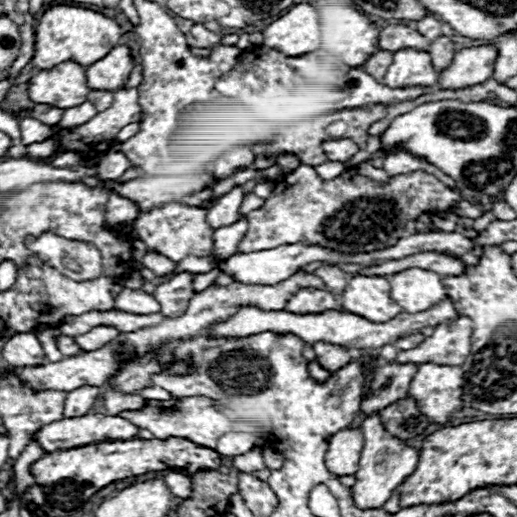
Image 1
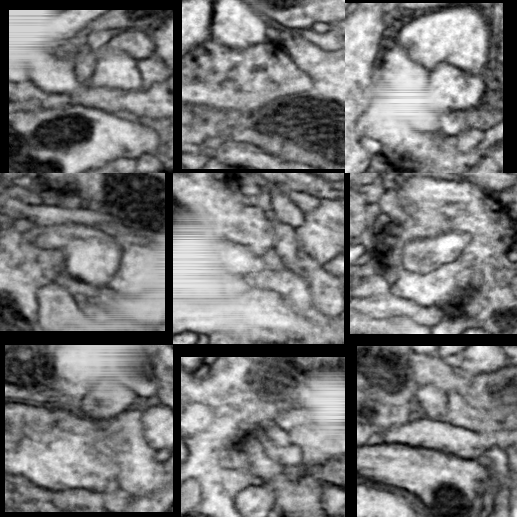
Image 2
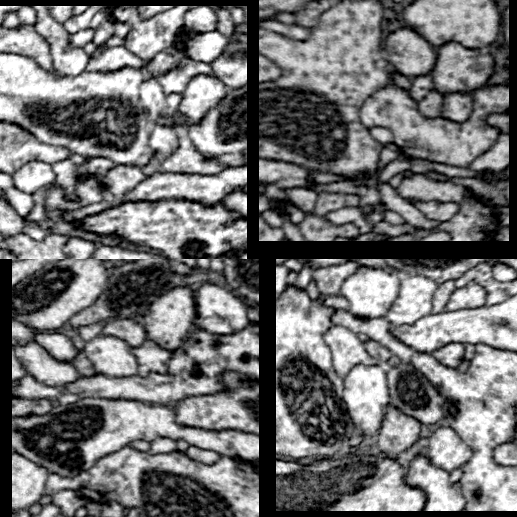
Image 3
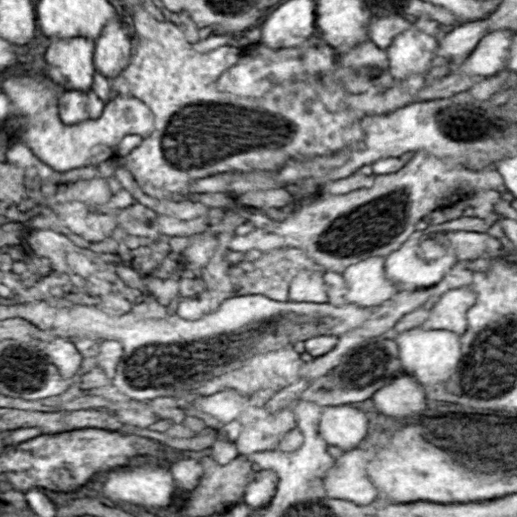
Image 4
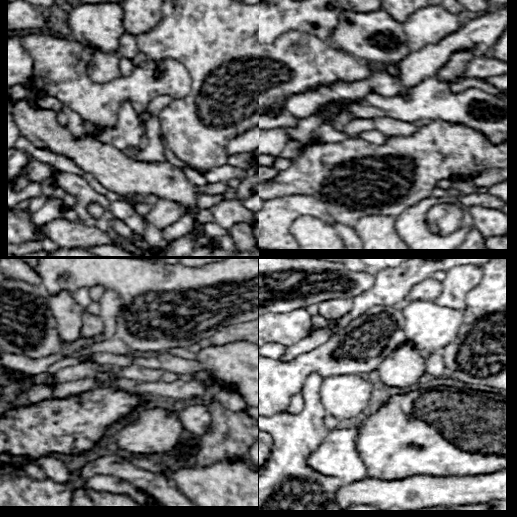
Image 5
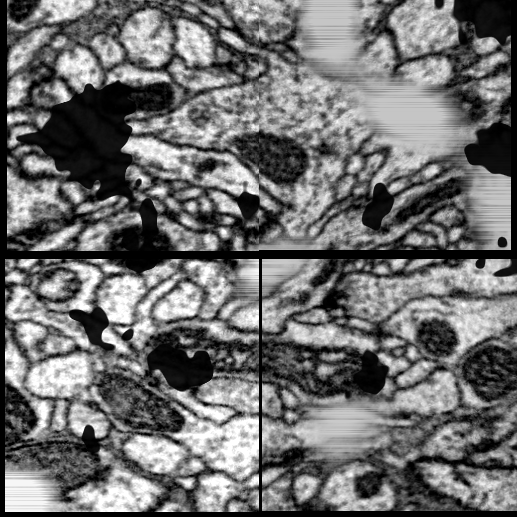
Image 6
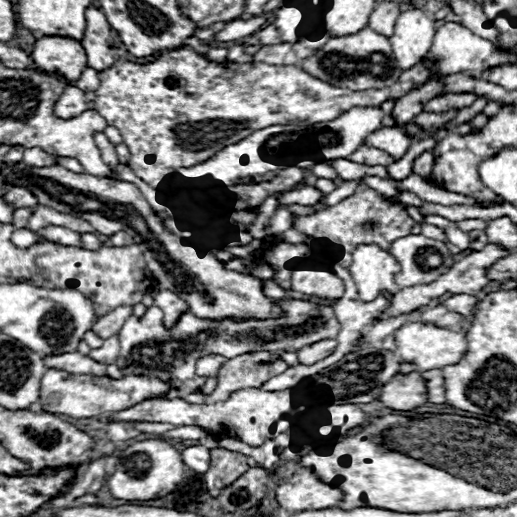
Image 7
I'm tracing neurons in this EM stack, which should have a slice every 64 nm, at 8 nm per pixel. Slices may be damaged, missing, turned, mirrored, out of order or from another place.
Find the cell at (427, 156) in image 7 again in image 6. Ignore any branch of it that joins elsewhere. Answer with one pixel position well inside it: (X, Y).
(71, 191)

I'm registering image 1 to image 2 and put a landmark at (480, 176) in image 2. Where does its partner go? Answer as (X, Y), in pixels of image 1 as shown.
(24, 177)

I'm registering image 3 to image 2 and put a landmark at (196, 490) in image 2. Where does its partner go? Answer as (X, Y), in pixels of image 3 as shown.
(484, 490)

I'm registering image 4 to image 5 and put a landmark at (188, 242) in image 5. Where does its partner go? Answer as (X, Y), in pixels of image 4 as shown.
(176, 284)

